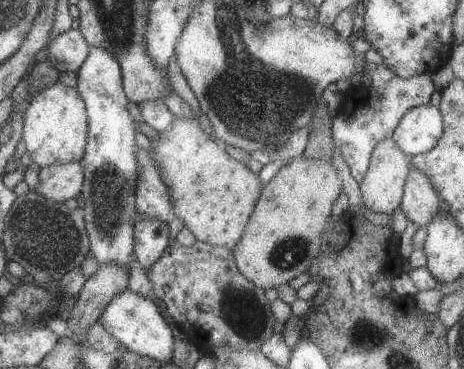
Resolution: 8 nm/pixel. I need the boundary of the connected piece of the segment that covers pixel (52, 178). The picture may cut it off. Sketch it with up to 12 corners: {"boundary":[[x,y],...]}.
{"boundary":[[79,161],[41,169],[36,192],[63,204],[79,196]]}

